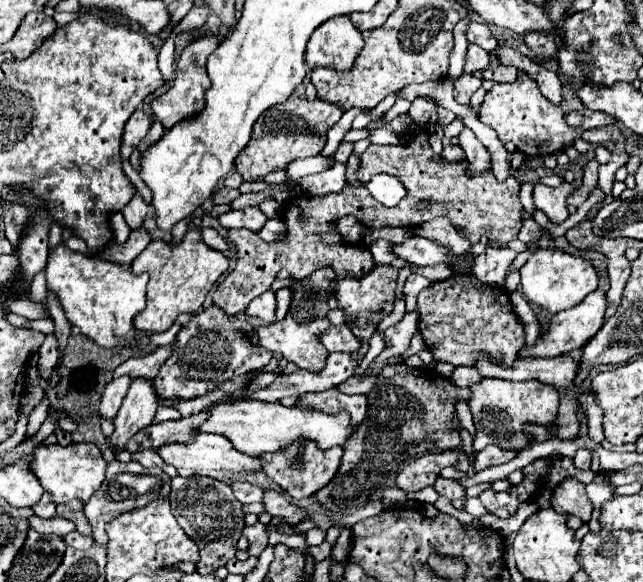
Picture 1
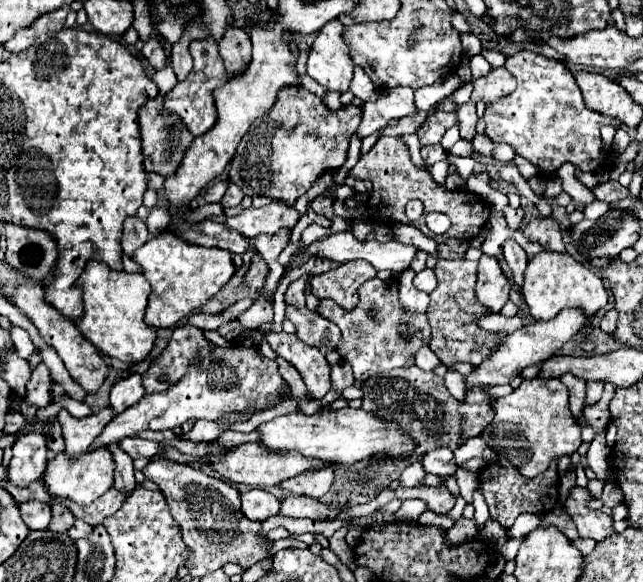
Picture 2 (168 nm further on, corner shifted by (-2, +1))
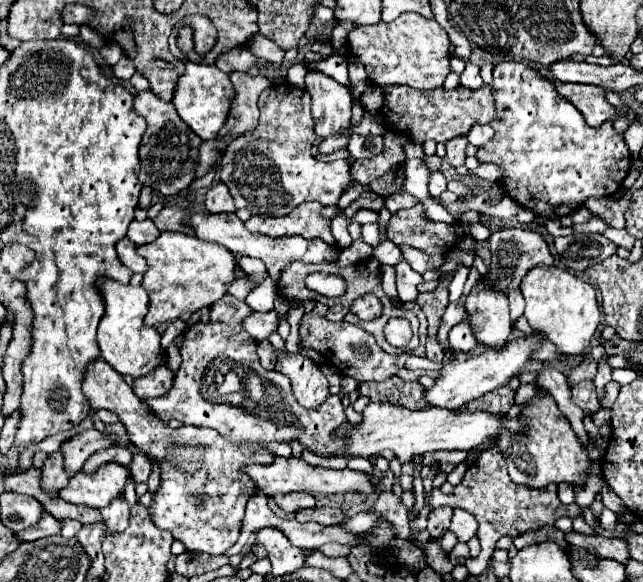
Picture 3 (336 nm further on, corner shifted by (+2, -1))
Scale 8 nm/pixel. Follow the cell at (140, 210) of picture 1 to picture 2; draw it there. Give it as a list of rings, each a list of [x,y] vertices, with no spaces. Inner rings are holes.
[[[136,215],[128,217],[126,223],[124,223],[124,237],[122,239],[124,239],[122,241],[124,243],[122,245],[124,247],[124,253],[132,257],[134,251],[148,241],[148,229],[146,229],[144,221],[140,221]]]

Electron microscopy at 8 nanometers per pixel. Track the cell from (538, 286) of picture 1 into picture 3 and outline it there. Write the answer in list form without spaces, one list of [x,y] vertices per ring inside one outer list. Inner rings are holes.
[[[538,265],[526,273],[520,283],[520,291],[526,301],[524,317],[536,333],[552,341],[556,345],[556,351],[562,355],[586,353],[602,319],[602,311],[596,301],[596,291],[590,283],[578,279],[566,269]]]

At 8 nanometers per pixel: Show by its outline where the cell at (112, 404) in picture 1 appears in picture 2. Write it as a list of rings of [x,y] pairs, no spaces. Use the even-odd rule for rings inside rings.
[[[104,407],[100,413],[88,415],[84,419],[72,417],[66,409],[58,413],[58,421],[62,425],[64,433],[64,443],[66,443],[66,453],[70,457],[78,457],[80,453],[88,451],[92,441],[102,433],[102,429],[114,419],[112,407]]]

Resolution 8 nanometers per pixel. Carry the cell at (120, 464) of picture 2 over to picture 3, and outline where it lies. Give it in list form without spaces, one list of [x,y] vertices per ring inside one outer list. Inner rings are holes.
[[[114,499],[114,503],[110,503],[110,507],[104,507],[100,513],[108,533],[122,533],[128,527],[130,509],[126,499]]]

